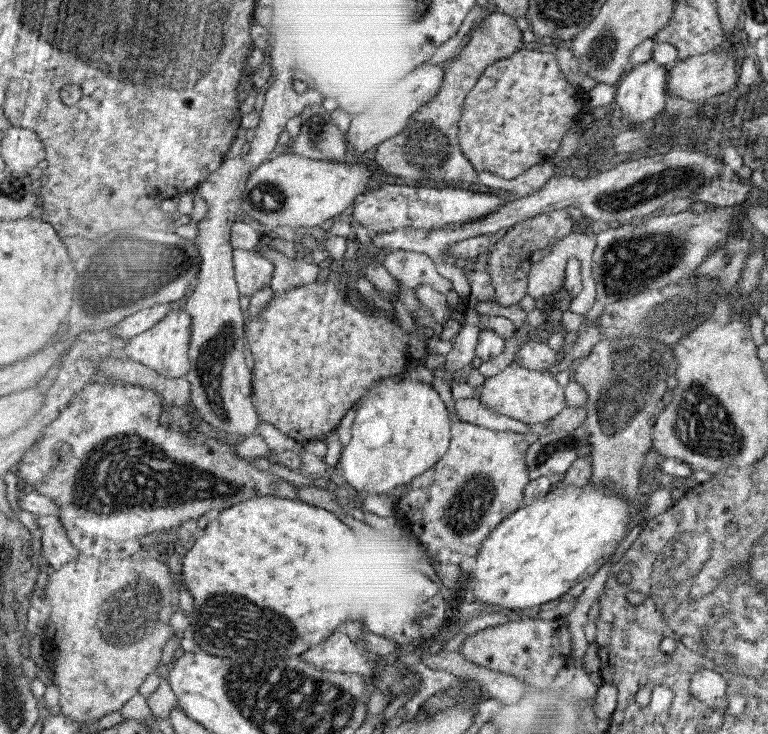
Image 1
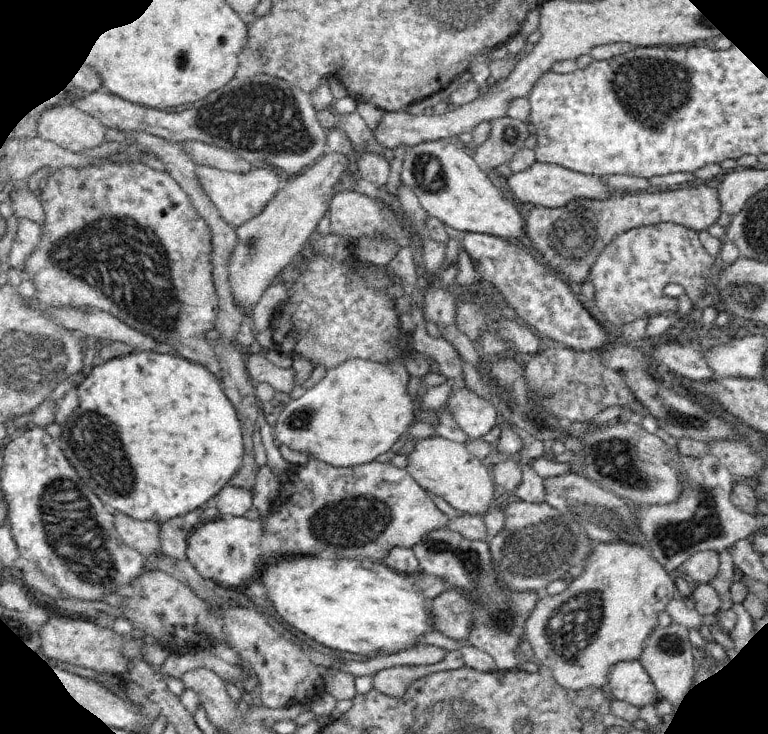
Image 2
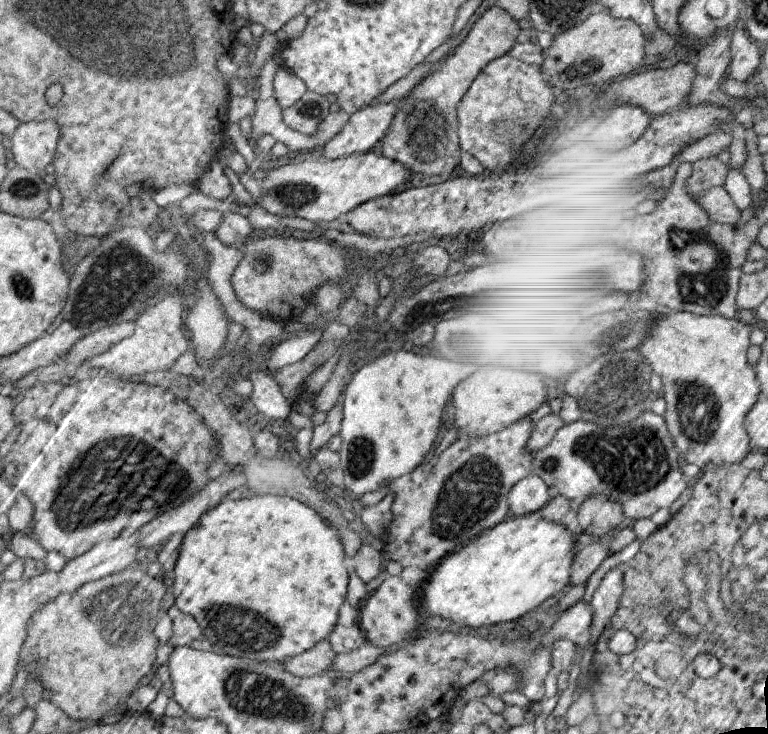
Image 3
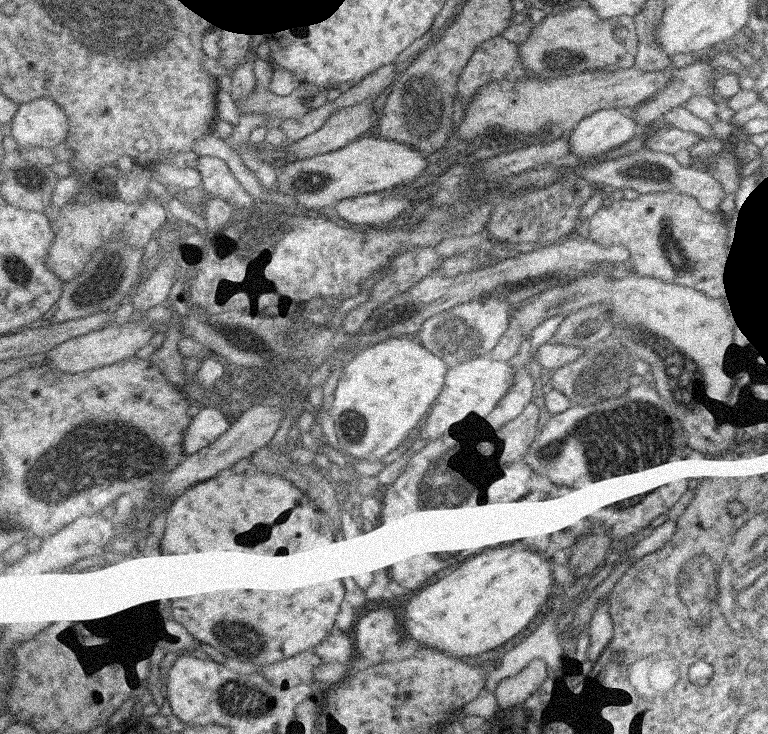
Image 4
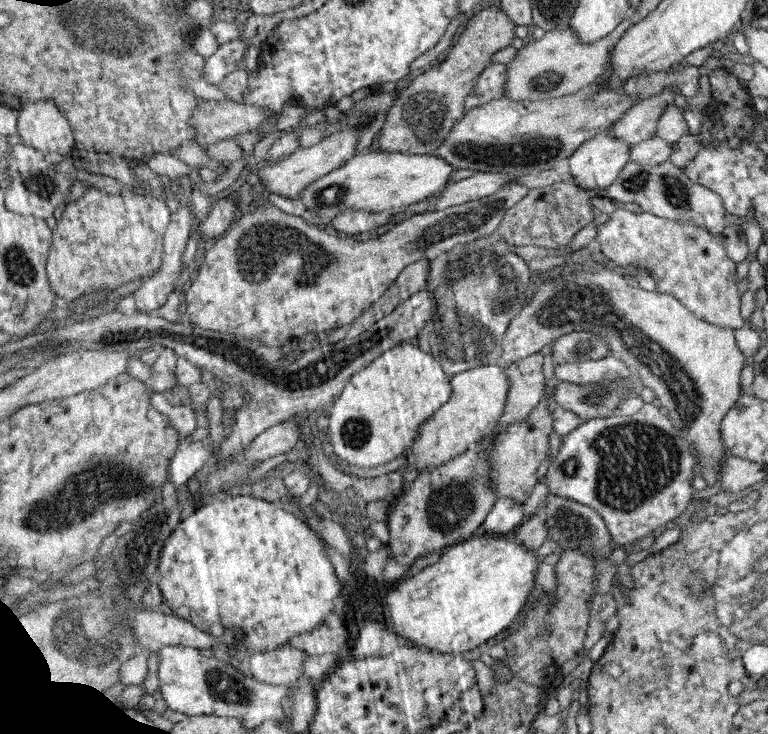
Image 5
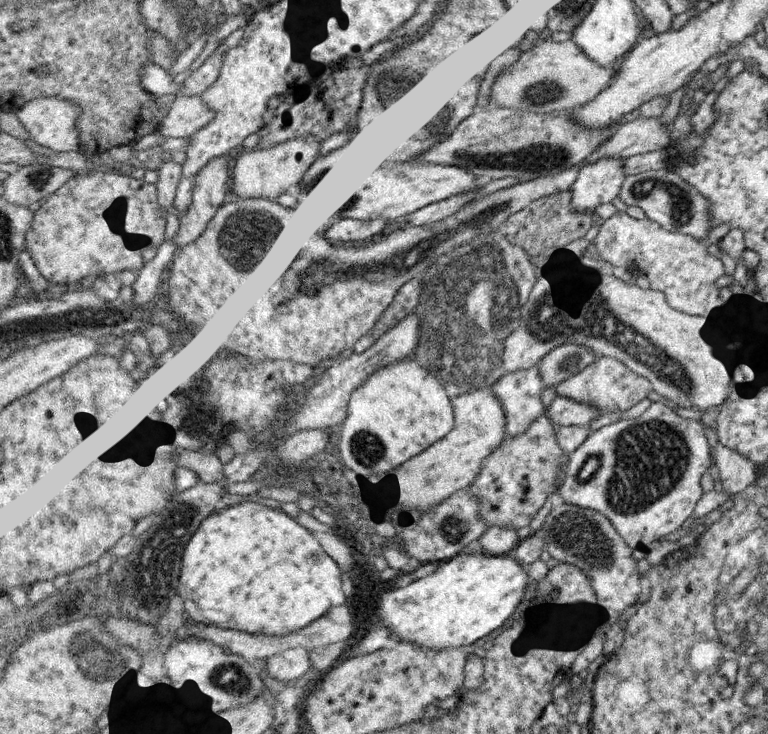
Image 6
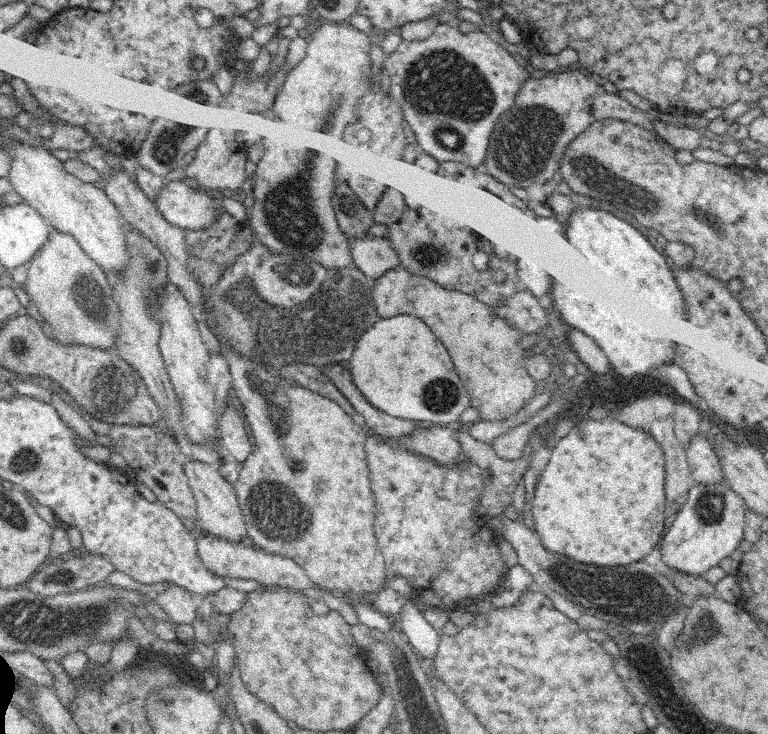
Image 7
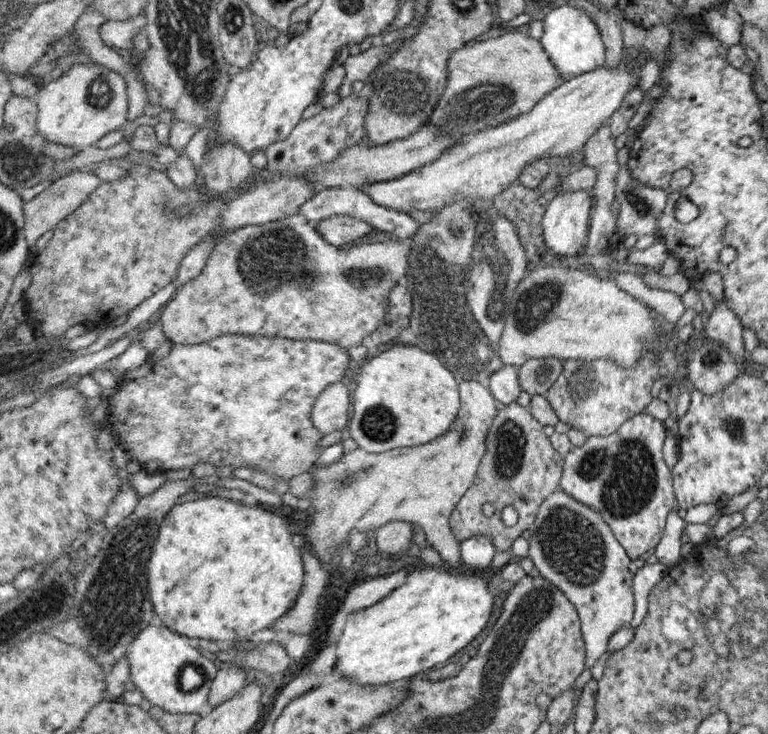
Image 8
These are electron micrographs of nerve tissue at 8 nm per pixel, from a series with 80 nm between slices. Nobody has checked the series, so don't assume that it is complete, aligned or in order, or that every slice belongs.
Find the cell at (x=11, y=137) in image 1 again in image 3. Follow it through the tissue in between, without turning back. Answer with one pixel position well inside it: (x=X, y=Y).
(x=34, y=146)

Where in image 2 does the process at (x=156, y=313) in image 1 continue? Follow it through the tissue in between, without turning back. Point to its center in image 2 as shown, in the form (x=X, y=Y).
(x=201, y=154)

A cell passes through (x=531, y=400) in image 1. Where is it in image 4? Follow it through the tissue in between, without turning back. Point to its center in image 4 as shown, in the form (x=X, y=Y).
(x=475, y=386)

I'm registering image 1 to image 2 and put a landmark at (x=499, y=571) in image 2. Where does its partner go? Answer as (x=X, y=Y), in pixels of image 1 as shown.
(x=609, y=433)

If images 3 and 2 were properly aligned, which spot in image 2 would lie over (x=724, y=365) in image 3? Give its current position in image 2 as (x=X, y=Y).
(x=629, y=603)

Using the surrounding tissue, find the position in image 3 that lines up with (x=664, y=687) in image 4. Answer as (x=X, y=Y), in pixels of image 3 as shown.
(x=668, y=678)

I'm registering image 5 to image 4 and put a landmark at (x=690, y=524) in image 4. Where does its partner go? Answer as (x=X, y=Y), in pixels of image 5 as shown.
(x=690, y=532)

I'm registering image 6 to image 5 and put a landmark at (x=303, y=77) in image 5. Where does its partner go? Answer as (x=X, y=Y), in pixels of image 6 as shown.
(x=279, y=63)

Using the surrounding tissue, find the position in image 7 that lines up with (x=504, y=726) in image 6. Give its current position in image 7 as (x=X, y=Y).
(x=732, y=202)

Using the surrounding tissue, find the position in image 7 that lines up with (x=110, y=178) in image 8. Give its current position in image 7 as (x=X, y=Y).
(x=233, y=676)

